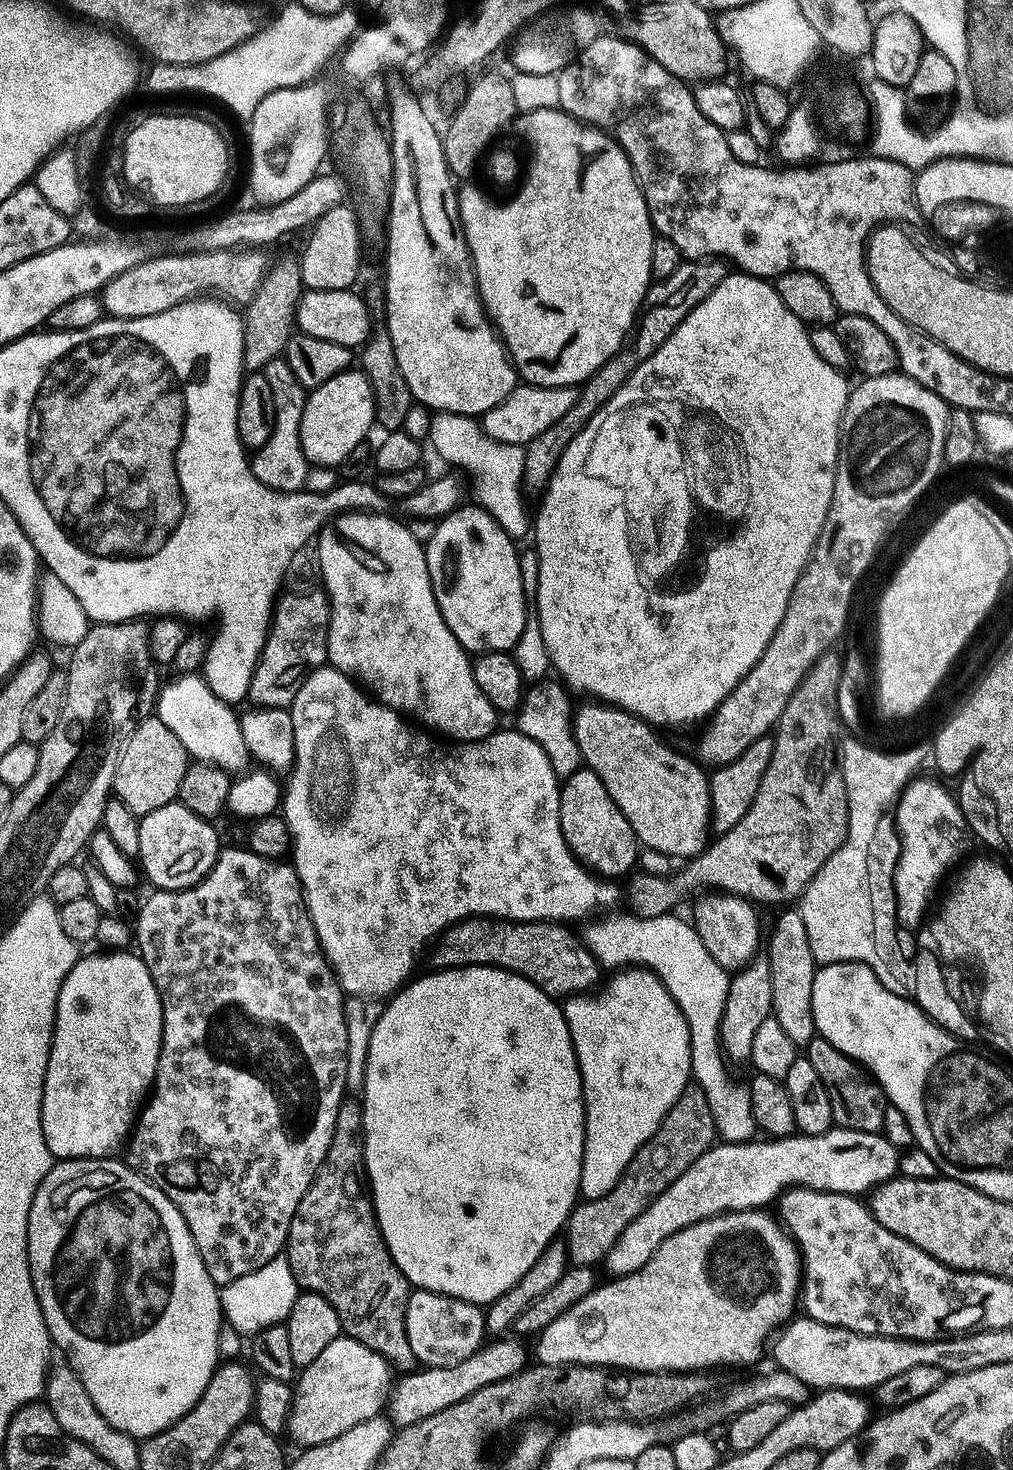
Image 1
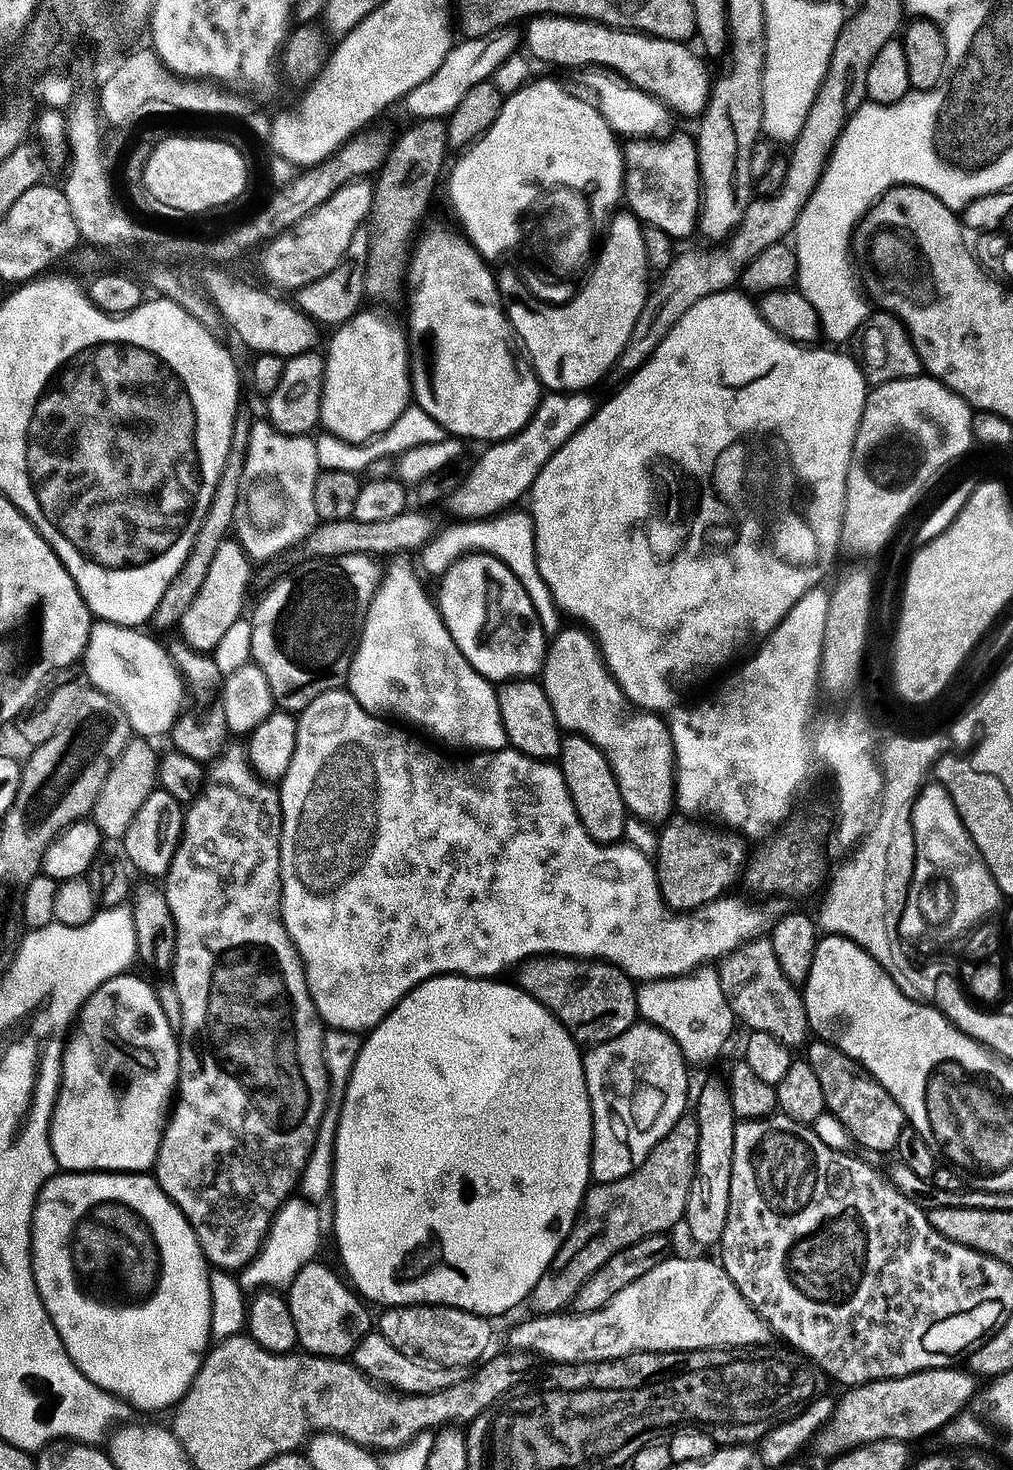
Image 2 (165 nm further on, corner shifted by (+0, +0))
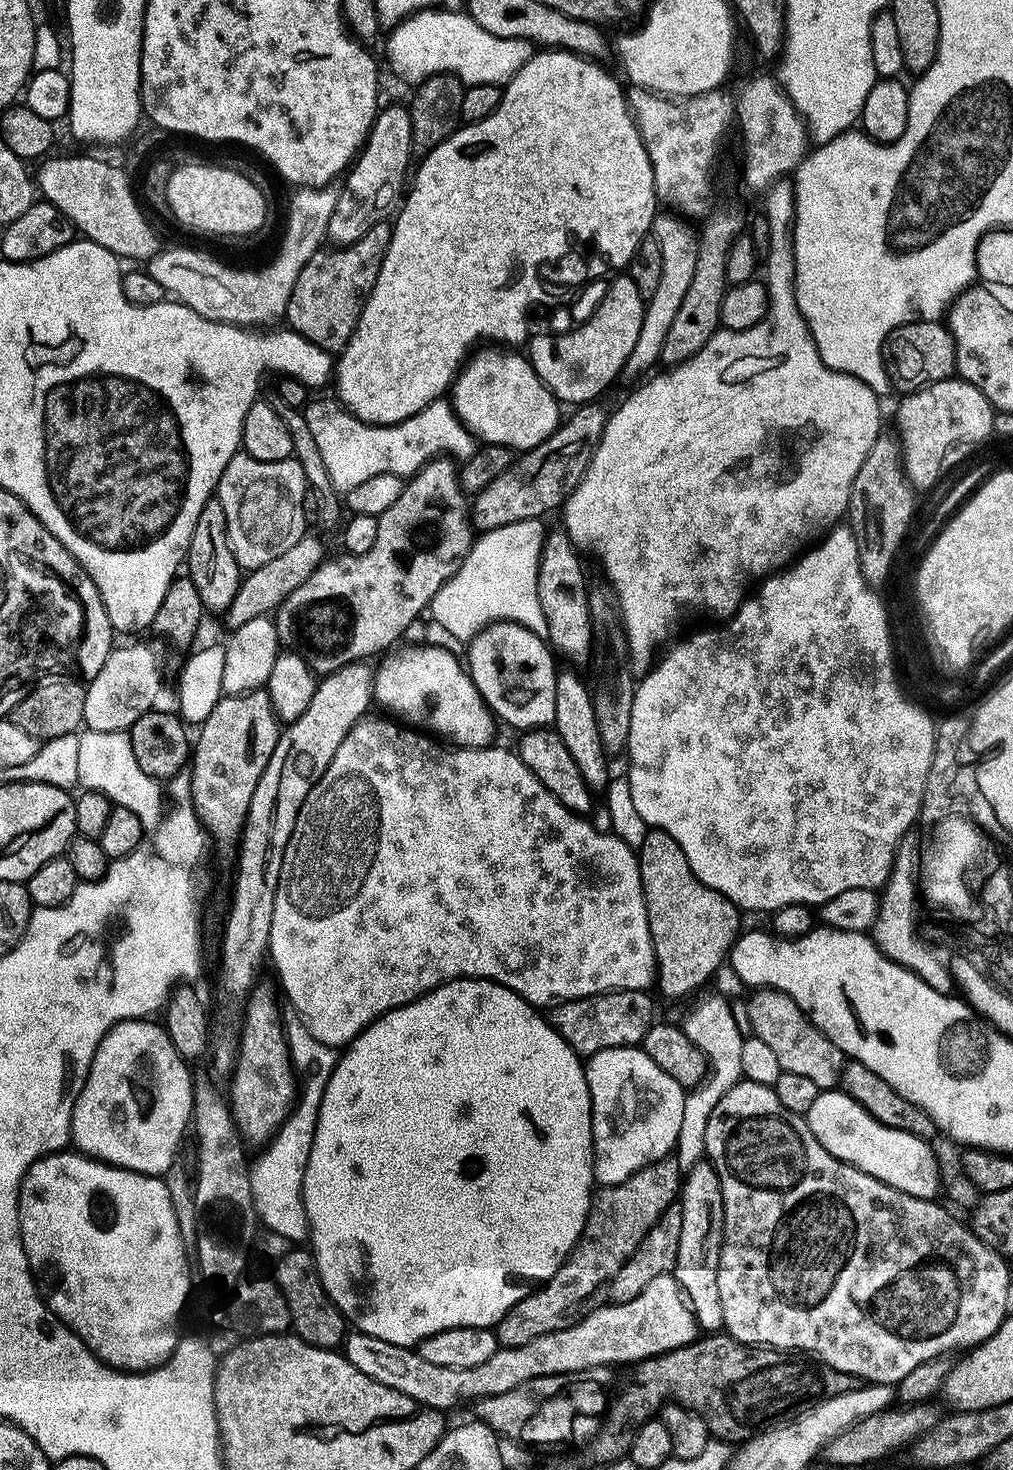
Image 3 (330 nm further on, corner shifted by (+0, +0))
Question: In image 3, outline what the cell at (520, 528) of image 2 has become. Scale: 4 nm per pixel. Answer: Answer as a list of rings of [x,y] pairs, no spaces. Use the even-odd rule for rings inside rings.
[[[540,520],[518,522],[485,532],[473,543],[468,557],[432,600],[433,616],[456,640],[471,642],[489,624],[520,624],[538,636],[547,637],[546,614],[538,602],[538,570],[546,528]]]

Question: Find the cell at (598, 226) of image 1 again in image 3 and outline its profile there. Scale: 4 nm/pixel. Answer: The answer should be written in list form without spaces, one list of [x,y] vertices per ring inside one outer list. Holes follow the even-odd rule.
[[[620,274],[612,282],[613,284],[608,288],[608,293],[601,298],[596,313],[581,328],[576,328],[573,332],[568,332],[565,336],[560,337],[536,335],[531,337],[530,349],[532,348],[532,352],[530,351],[530,359],[534,370],[538,374],[538,378],[542,378],[545,386],[555,394],[561,405],[581,406],[599,401],[600,395],[616,379],[619,381],[623,377],[624,367],[630,360],[634,346],[638,344],[639,334],[642,333],[646,301],[642,298],[642,294],[638,294],[638,286],[634,286],[631,276]]]

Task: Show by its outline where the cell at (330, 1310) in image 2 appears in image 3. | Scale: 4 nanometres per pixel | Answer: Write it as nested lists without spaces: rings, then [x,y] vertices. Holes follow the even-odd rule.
[[[289,1250],[277,1259],[274,1265],[276,1265],[274,1279],[278,1282],[282,1294],[286,1294],[295,1335],[307,1344],[313,1344],[315,1348],[339,1349],[349,1335],[350,1325],[338,1310],[338,1306],[329,1298],[320,1272],[316,1268],[316,1257],[308,1250],[304,1252]]]

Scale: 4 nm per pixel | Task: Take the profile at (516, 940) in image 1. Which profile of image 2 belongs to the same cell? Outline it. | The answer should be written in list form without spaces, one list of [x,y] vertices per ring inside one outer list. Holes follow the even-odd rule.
[[[537,956],[535,960],[528,960],[520,965],[515,973],[514,980],[519,988],[528,996],[533,996],[536,1001],[544,1007],[557,1022],[564,1027],[572,1036],[575,1036],[576,1043],[581,1046],[595,1046],[597,1044],[605,1044],[614,1038],[618,1038],[622,1034],[626,1034],[626,1030],[633,1028],[638,1023],[640,1011],[638,1010],[638,998],[636,997],[638,988],[632,977],[626,975],[621,968],[615,968],[613,964],[605,964],[595,960],[574,960],[571,956]]]

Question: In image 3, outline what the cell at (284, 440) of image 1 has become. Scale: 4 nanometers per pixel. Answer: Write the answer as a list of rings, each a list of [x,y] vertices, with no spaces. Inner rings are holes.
[[[237,454],[220,479],[218,499],[228,523],[228,544],[244,570],[255,570],[274,562],[302,542],[310,521],[304,517],[308,479],[296,459],[258,462]]]

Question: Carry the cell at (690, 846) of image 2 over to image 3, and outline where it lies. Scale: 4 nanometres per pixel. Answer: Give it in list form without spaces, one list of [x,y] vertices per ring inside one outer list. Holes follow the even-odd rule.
[[[649,831],[648,837],[642,843],[638,851],[640,857],[640,873],[642,874],[642,890],[646,898],[646,910],[648,911],[648,921],[650,922],[650,934],[654,942],[654,950],[656,951],[656,970],[658,973],[658,989],[668,1000],[684,1000],[687,996],[692,996],[699,990],[703,984],[708,984],[712,980],[712,975],[719,970],[720,967],[725,967],[726,961],[729,959],[730,953],[741,935],[742,927],[740,928],[740,919],[742,913],[739,908],[734,906],[734,902],[730,902],[722,894],[718,894],[714,890],[710,890],[701,880],[694,874],[694,870],[690,870],[690,862],[686,858],[686,854],[682,854],[682,846],[678,846],[678,842],[674,842],[674,838],[670,838],[670,834],[665,832]]]

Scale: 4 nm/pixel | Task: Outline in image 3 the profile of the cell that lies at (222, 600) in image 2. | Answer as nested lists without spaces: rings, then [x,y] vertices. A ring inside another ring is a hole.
[[[219,499],[209,500],[199,515],[198,526],[195,527],[191,536],[191,546],[188,547],[186,563],[190,570],[188,576],[200,592],[205,609],[209,613],[224,614],[233,604],[243,584],[244,572],[228,544],[228,523]]]

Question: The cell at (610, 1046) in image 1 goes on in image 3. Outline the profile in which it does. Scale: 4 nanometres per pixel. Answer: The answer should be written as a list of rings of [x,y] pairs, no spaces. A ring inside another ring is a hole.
[[[643,1047],[615,1048],[599,1052],[597,1056],[591,1057],[587,1061],[586,1071],[588,1073],[588,1085],[590,1086],[590,1098],[592,1099],[592,1147],[595,1152],[594,1163],[596,1165],[596,1184],[605,1188],[613,1188],[622,1182],[626,1182],[634,1174],[638,1174],[644,1168],[649,1168],[651,1164],[656,1164],[659,1160],[667,1160],[676,1151],[676,1143],[682,1134],[682,1114],[686,1114],[686,1090],[666,1070],[661,1070],[654,1061],[648,1057]]]

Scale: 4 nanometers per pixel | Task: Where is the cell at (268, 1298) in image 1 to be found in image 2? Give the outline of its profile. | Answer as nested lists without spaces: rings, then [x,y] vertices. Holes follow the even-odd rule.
[[[293,1196],[280,1208],[259,1255],[238,1276],[246,1292],[284,1290],[291,1287],[294,1278],[308,1263],[317,1259],[322,1234],[319,1210],[308,1200]]]

